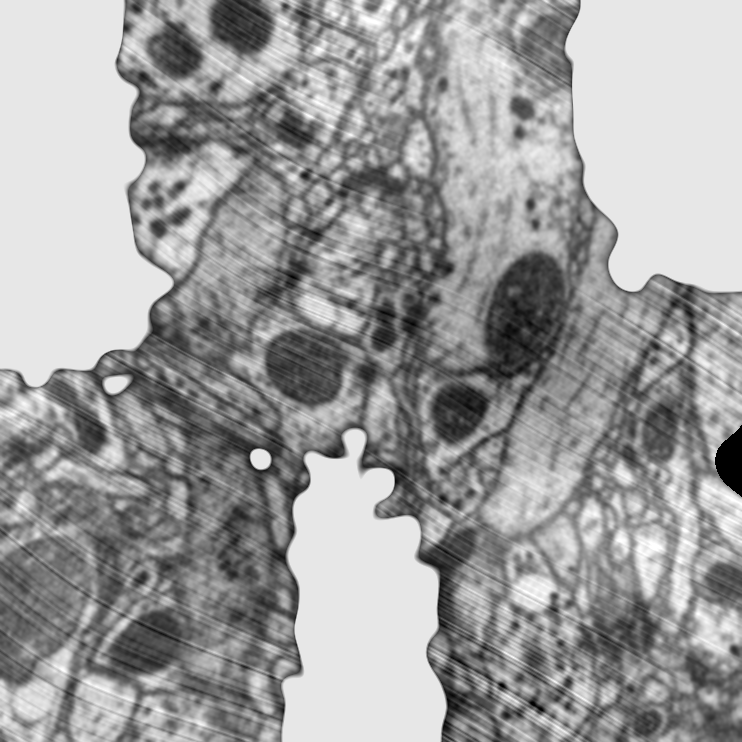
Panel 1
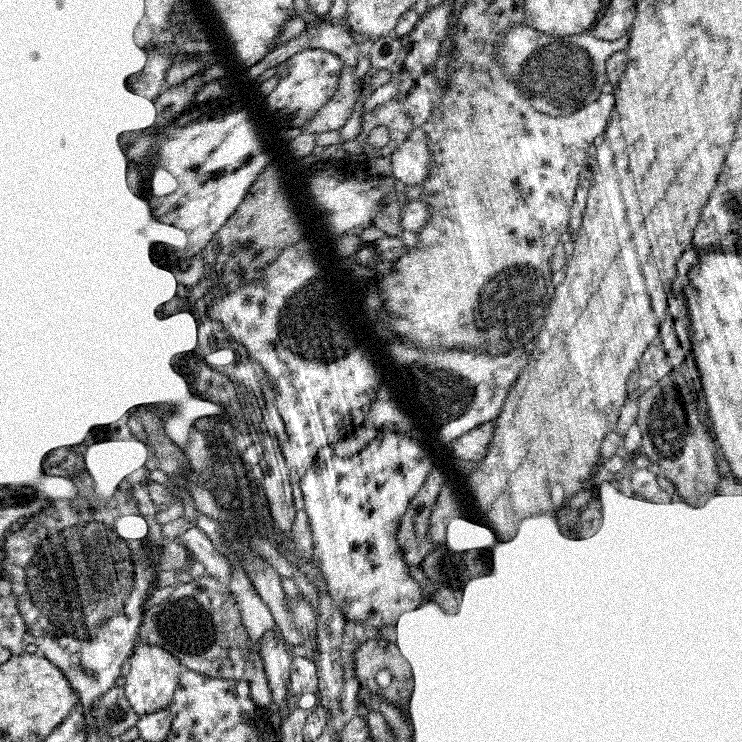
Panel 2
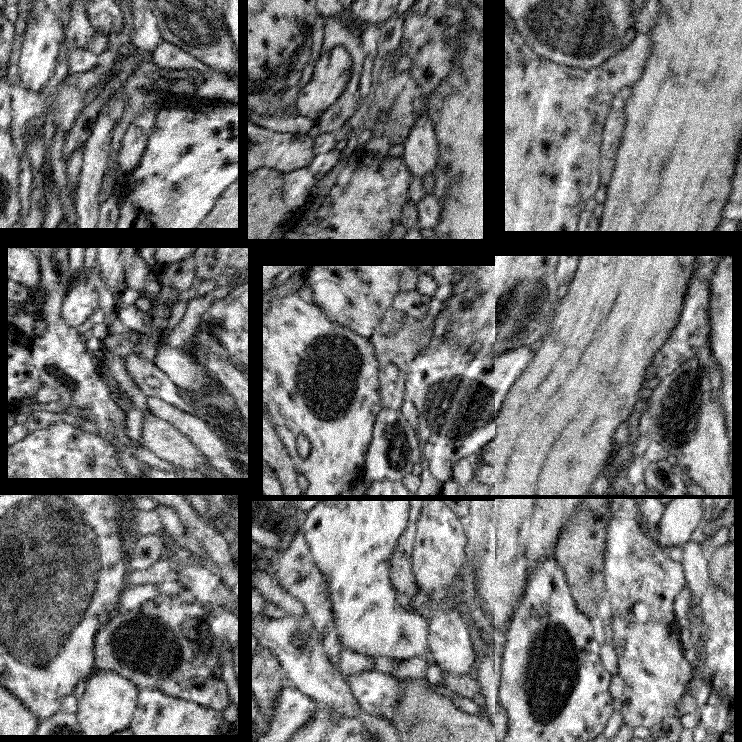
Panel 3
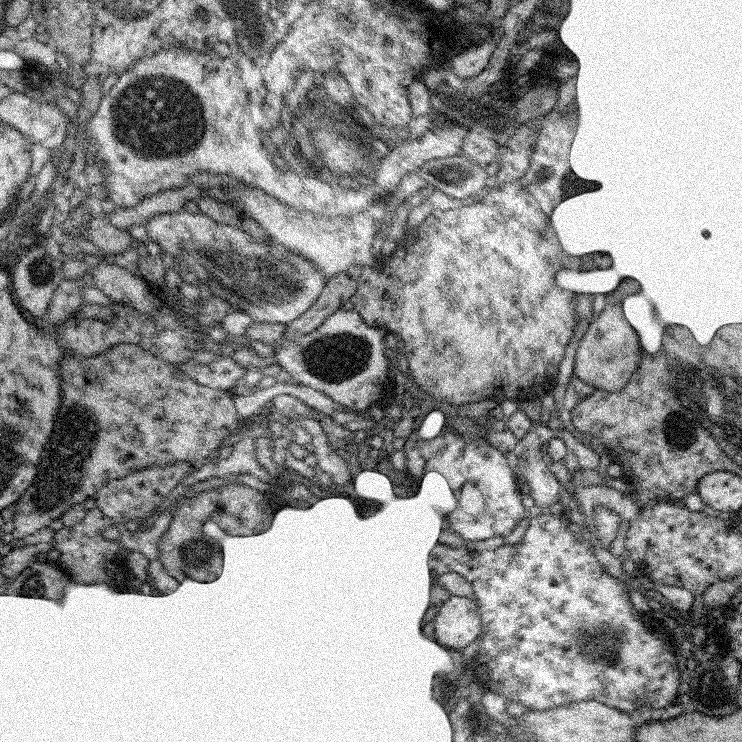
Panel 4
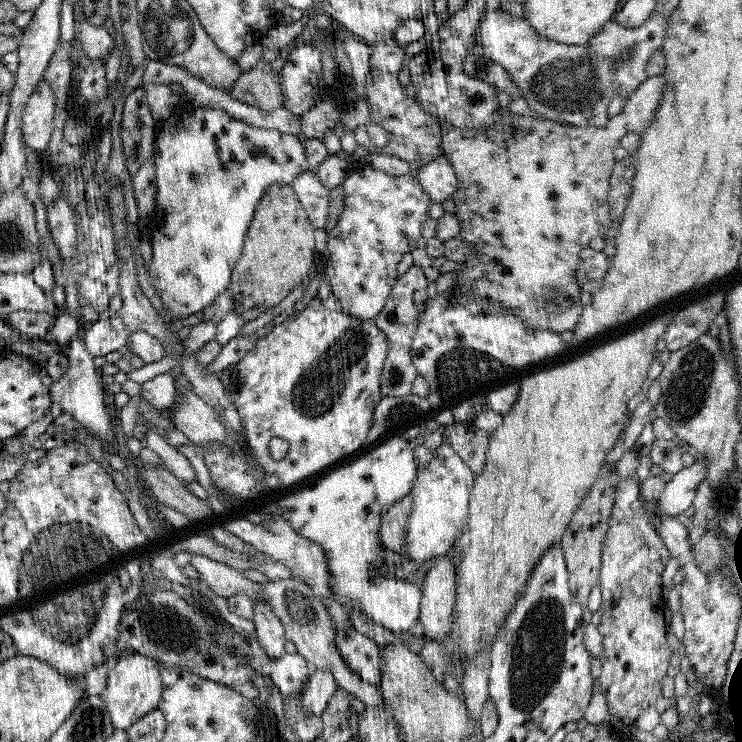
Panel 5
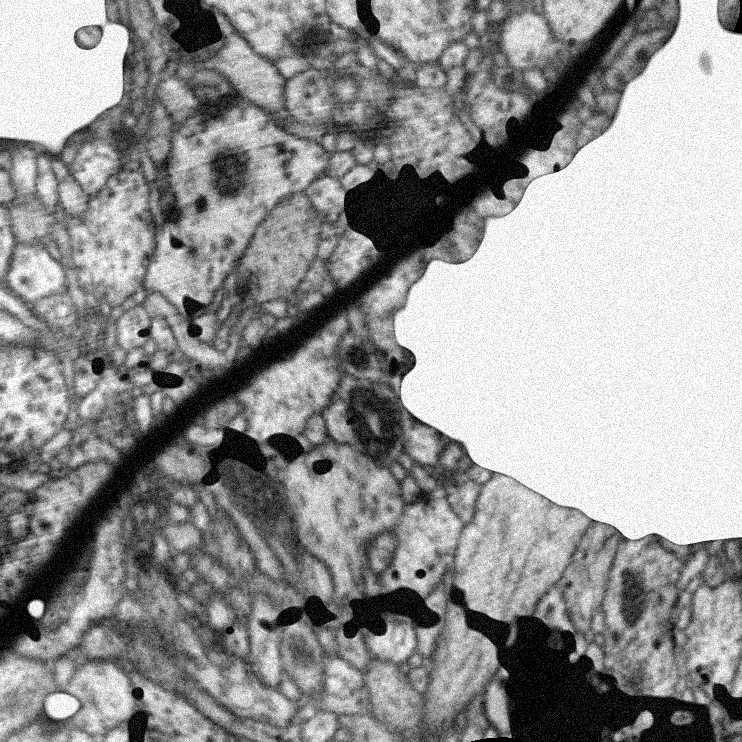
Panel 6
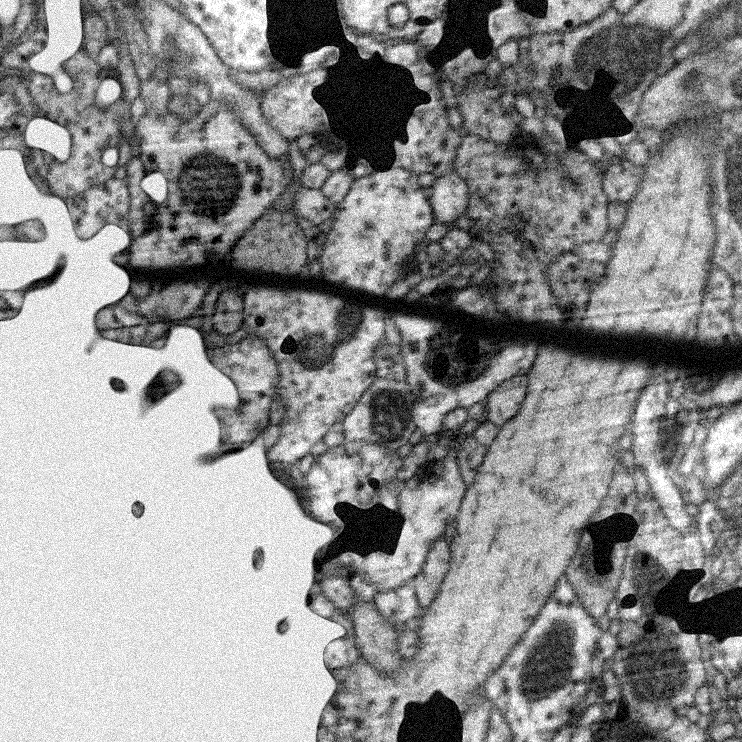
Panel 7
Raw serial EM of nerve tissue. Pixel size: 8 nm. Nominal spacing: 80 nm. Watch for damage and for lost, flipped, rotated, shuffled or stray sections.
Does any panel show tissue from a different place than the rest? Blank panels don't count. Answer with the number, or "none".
4

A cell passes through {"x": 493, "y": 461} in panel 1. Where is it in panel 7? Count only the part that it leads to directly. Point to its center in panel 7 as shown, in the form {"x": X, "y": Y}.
{"x": 506, "y": 401}

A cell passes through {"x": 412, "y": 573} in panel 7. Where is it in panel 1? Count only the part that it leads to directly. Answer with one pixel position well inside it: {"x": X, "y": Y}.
{"x": 431, "y": 525}

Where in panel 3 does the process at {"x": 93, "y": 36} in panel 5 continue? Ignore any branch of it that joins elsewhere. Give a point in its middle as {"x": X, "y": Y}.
{"x": 106, "y": 16}

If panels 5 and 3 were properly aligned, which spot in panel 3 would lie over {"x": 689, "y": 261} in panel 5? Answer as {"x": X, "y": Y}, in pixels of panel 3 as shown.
{"x": 678, "y": 206}

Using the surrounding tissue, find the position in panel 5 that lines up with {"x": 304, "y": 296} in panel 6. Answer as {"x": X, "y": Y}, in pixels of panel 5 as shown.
{"x": 306, "y": 293}

